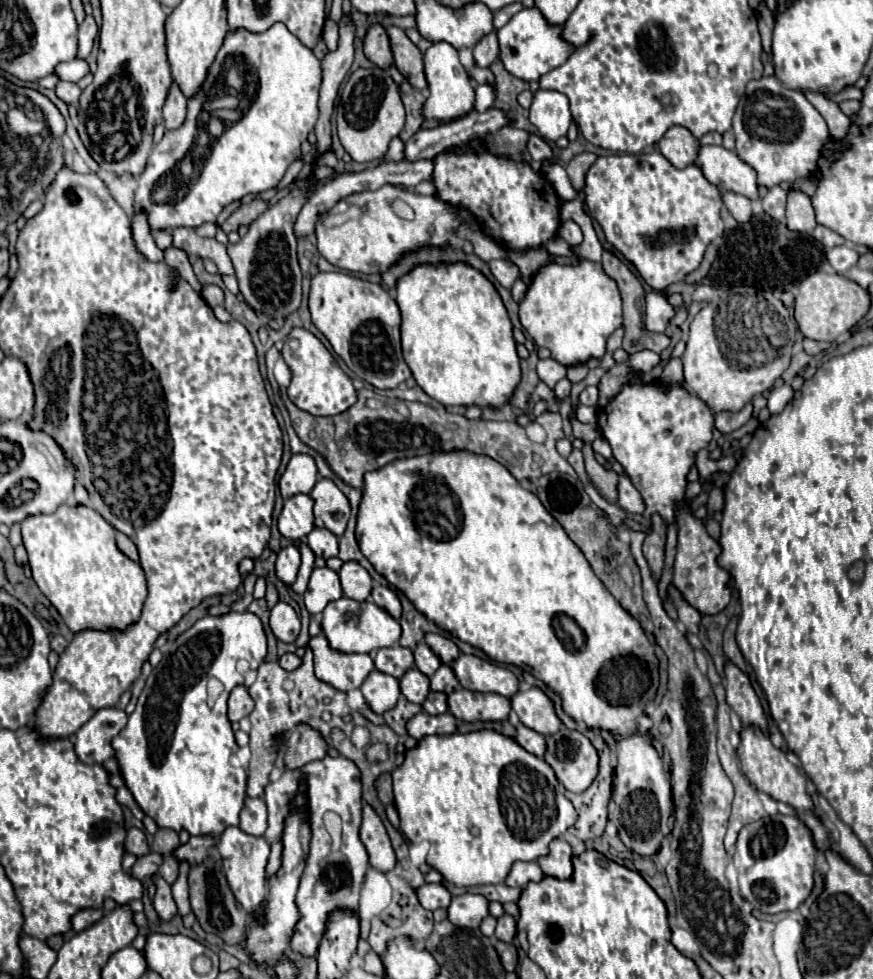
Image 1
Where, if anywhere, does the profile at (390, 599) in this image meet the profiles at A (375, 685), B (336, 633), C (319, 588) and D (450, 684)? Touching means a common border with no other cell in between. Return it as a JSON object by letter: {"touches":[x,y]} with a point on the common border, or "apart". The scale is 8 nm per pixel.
{"A":"apart","B":{"touches":[384,609]},"C":"apart","D":"apart"}

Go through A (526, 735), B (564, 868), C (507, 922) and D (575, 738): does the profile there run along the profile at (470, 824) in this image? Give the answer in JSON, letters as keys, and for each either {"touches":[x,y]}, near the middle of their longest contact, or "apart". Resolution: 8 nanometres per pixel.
{"A":{"touches":[527,750]},"B":{"touches":[548,848]},"C":"apart","D":{"touches":[555,773]}}

